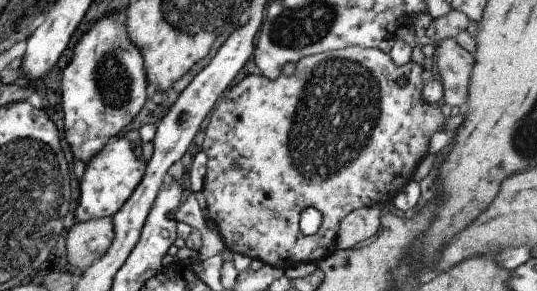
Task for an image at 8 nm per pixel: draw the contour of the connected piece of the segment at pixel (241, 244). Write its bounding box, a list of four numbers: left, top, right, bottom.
[200,46,447,269]

